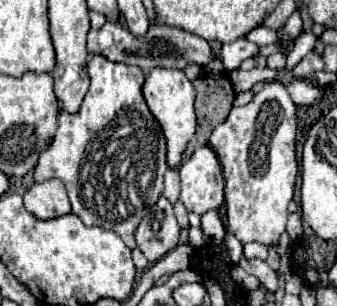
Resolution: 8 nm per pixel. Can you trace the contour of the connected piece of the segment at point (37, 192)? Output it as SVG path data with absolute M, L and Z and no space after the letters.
M59 179L35 183L25 193L25 207L31 215L43 221L71 213L71 203L67 199L65 185Z

